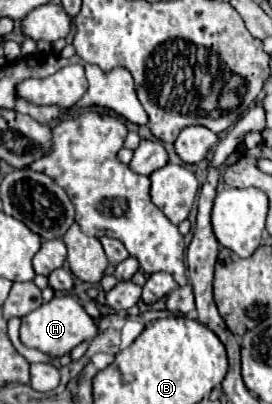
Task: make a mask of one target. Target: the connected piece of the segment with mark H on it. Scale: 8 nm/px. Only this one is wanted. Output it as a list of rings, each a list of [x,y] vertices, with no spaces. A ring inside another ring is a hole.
[[[58,294],[48,304],[42,304],[36,312],[30,312],[28,316],[24,316],[22,328],[20,328],[20,340],[26,346],[38,348],[40,352],[44,352],[52,358],[70,354],[72,348],[76,348],[82,342],[90,342],[96,336],[98,336],[96,320],[82,308],[80,302],[76,302],[68,294]]]

